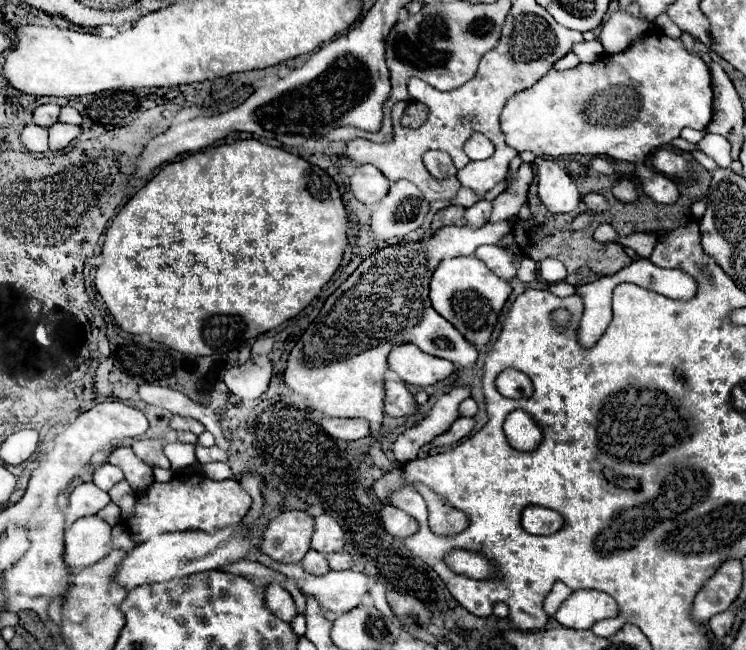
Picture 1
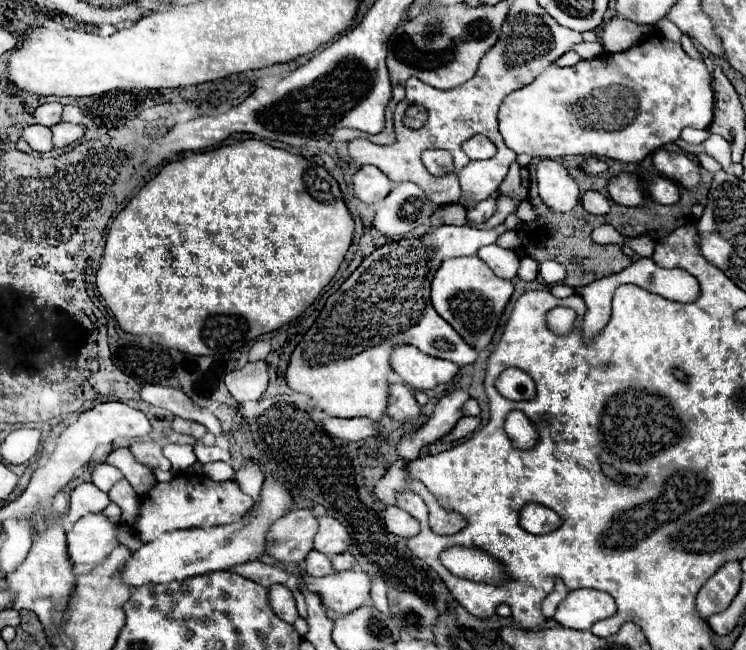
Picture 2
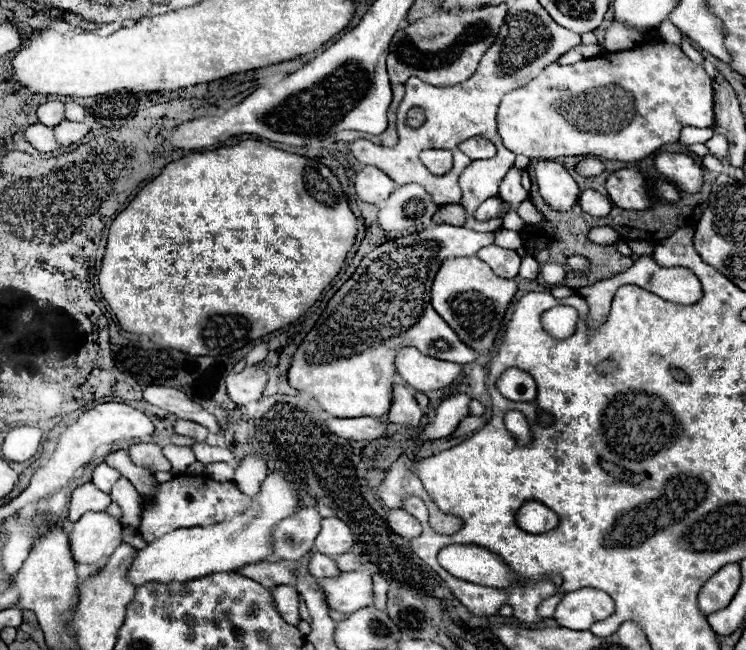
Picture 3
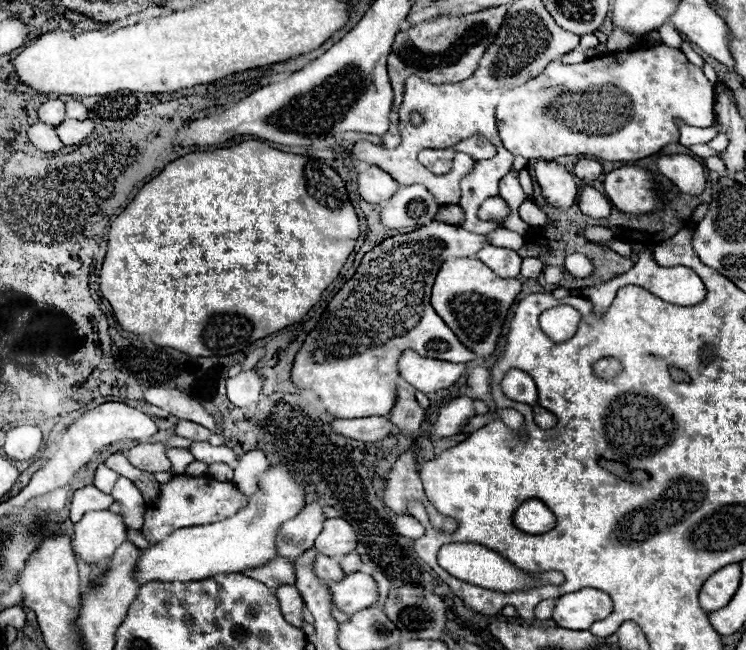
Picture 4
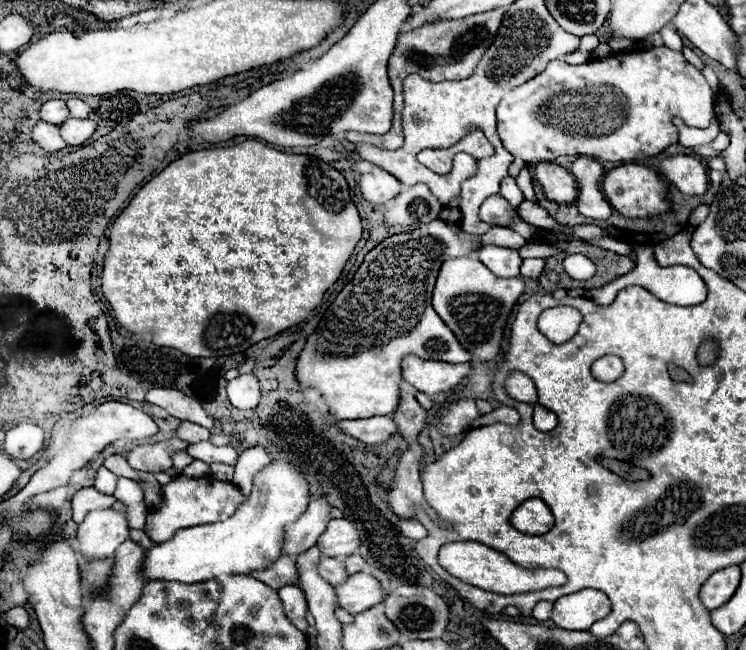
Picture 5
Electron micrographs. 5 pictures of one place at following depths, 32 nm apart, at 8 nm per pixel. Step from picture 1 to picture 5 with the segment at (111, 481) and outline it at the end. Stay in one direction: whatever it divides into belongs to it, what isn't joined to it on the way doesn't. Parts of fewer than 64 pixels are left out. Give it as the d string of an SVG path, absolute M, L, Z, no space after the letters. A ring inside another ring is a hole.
M102 466L102 468L98 470L94 488L96 488L98 492L102 492L102 494L112 494L112 492L114 492L114 486L116 486L116 480L118 480L118 476L112 474L112 472L108 472L108 470Z

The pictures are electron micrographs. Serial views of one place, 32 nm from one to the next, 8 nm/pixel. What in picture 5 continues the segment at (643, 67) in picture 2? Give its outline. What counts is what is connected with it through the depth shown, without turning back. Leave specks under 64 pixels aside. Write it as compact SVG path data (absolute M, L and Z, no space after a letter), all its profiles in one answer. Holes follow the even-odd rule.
M666 46L634 54L614 54L606 60L578 66L552 60L540 76L510 90L496 108L498 134L504 148L526 164L554 162L560 156L592 156L608 162L656 156L668 146L678 144L678 126L674 120L682 120L690 128L708 128L710 114L712 90L706 78L680 52Z

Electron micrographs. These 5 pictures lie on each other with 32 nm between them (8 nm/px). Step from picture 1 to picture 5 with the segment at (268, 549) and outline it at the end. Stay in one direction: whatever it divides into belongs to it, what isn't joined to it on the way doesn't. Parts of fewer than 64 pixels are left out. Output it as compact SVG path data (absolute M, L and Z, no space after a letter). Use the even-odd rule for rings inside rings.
M318 498L308 504L308 510L292 524L286 526L286 538L284 538L284 554L296 556L312 546L316 546L320 534L326 530L332 504L326 498Z

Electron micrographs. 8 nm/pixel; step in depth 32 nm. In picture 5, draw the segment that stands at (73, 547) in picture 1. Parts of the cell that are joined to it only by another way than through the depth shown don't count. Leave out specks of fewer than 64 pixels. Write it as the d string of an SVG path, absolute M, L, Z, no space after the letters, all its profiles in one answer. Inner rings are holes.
M102 508L90 510L84 522L78 524L80 552L88 560L108 558L116 548L130 538L130 526L124 512Z

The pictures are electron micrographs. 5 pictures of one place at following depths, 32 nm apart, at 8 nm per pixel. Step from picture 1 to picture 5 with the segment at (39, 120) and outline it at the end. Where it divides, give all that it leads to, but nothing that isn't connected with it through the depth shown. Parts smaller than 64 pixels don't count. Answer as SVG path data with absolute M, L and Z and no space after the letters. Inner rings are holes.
M48 100L42 110L40 110L40 118L48 124L64 124L64 120L68 118L68 108L64 100Z

